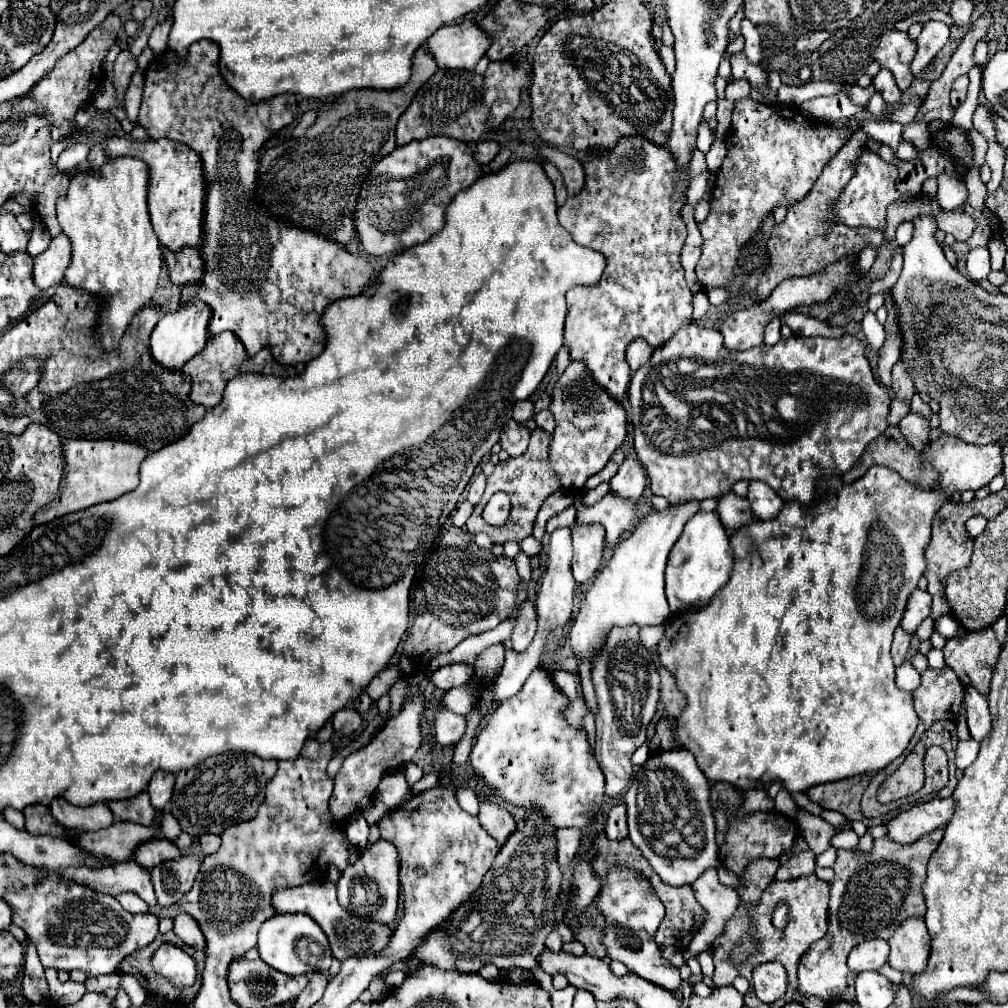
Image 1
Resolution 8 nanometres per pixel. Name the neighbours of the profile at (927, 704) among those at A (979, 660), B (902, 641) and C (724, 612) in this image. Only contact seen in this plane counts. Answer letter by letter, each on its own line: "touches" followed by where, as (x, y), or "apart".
A: touches (956, 675)
B: apart
C: touches (916, 714)

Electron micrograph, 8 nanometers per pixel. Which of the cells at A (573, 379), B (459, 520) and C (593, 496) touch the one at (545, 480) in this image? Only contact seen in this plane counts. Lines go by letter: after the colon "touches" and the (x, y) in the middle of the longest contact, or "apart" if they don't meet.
A: touches (549, 465)
B: touches (468, 517)
C: apart

